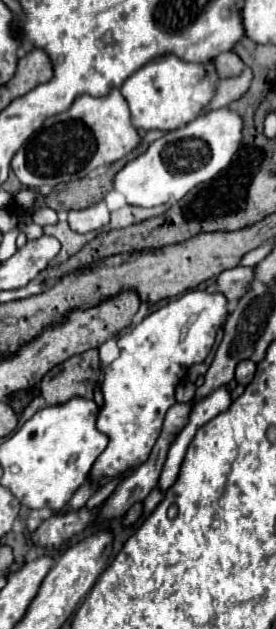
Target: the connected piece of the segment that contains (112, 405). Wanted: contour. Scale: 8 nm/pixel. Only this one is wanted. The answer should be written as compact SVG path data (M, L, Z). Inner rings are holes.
M192 290L146 316L128 336L118 338L120 358L104 368L104 406L98 412L98 430L110 438L108 448L96 460L90 478L106 484L128 468L146 462L162 432L166 410L176 402L174 390L190 366L210 354L218 328L226 322L228 302L224 294Z

